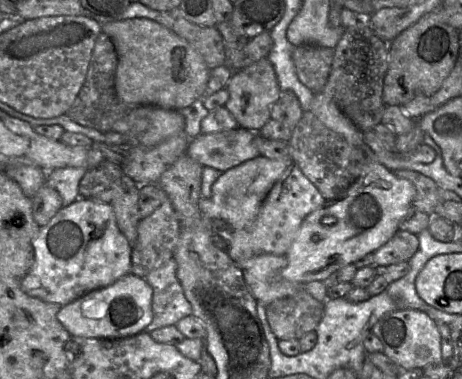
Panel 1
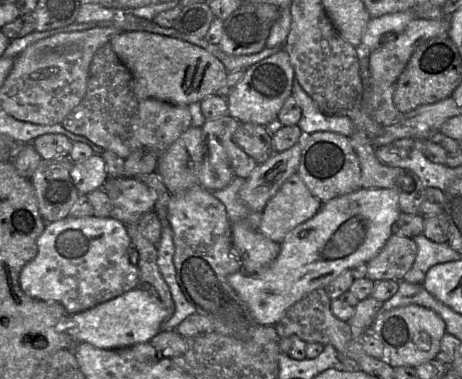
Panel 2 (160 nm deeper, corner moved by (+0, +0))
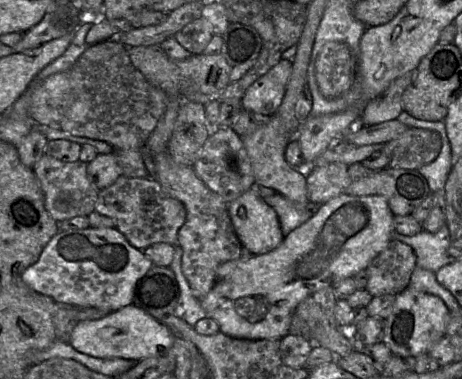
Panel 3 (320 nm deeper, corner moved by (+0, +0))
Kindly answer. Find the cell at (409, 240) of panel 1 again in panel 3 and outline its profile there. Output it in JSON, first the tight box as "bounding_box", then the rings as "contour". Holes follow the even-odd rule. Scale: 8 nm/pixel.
{"bounding_box":[366,239,416,296],"contour":[[[391,239],[386,248],[374,257],[366,270],[366,290],[373,296],[398,295],[410,282],[416,267],[415,251],[406,243]]]}

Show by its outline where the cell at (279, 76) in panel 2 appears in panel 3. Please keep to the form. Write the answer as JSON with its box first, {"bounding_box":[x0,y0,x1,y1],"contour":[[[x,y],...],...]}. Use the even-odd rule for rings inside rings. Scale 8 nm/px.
{"bounding_box":[241,60,292,116],"contour":[[[280,60],[249,86],[241,100],[241,108],[264,116],[274,115],[283,100],[291,73],[292,63]]]}

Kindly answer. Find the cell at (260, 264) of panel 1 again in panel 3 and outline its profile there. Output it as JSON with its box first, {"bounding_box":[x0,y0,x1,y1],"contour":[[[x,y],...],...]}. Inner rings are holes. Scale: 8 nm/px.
{"bounding_box":[228,186,284,255],"contour":[[[253,186],[228,203],[233,229],[242,244],[252,255],[262,255],[277,248],[284,235],[275,210],[266,204]]]}

